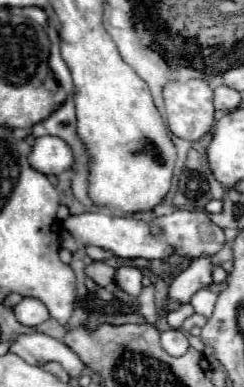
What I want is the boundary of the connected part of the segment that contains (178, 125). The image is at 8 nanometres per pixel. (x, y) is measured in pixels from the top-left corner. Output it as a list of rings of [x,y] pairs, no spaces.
[[[168,81],[162,97],[168,127],[176,137],[198,141],[214,125],[212,89],[202,81]]]

